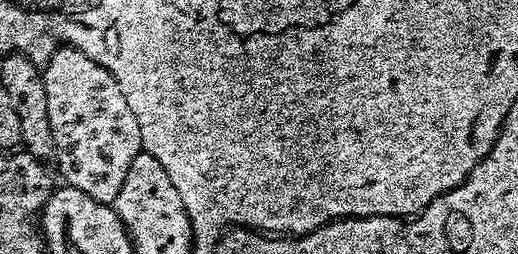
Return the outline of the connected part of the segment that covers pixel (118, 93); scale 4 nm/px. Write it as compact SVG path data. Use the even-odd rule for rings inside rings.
M74 46L56 48L42 73L45 98L49 98L49 126L53 126L55 139L54 159L59 160L60 174L67 179L64 181L70 187L89 194L102 204L111 204L125 182L125 174L129 174L129 166L133 166L133 158L137 158L143 148L139 123L117 78L105 66Z

